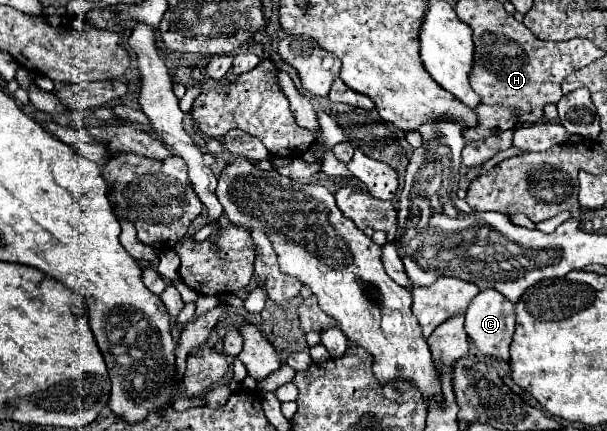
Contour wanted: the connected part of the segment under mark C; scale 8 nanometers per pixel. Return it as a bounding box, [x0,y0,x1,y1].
[465,290,515,360]

